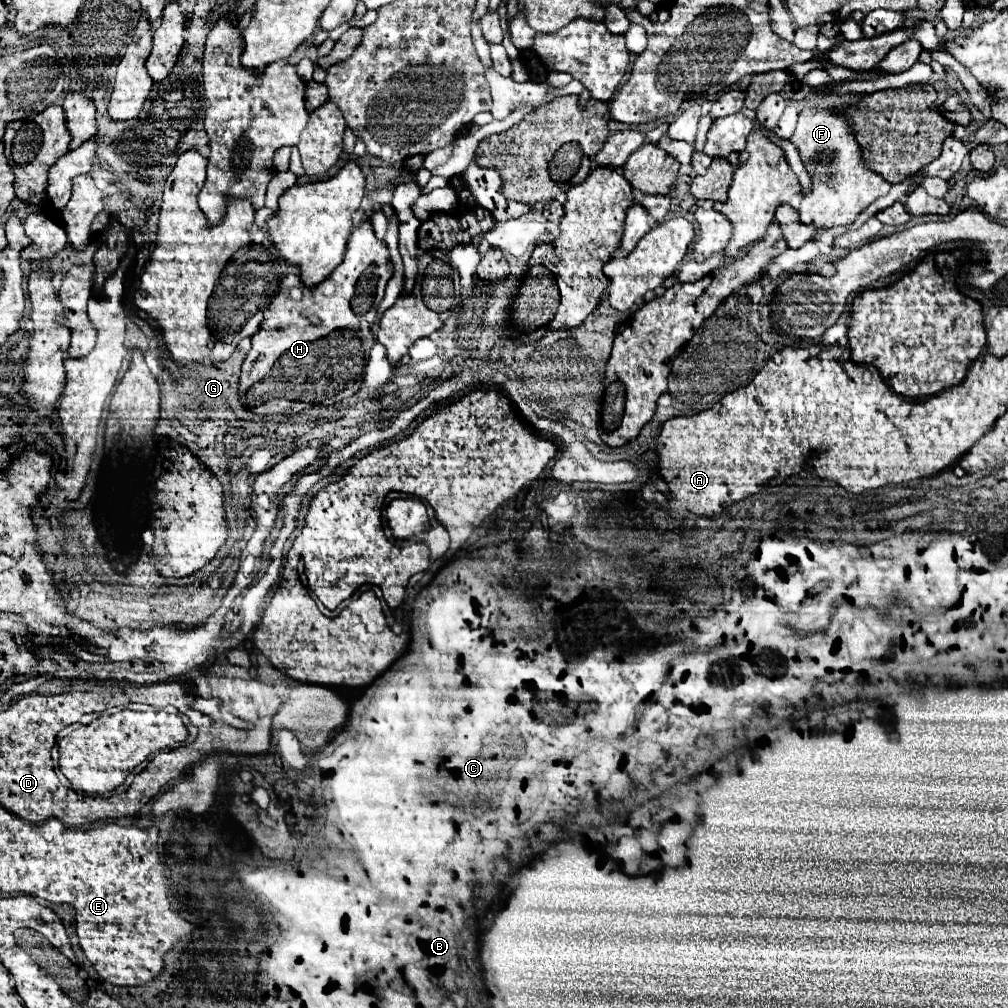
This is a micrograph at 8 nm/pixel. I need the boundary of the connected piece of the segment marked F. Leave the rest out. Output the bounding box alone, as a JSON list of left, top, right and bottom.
[792,107,892,229]

